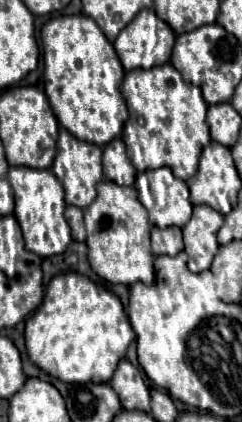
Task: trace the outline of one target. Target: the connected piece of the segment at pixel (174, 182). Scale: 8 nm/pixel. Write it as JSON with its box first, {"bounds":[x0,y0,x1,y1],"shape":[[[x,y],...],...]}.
{"bounds":[135,167,191,227],"shape":[[[161,167],[161,169],[145,171],[145,173],[138,173],[135,183],[135,189],[138,192],[138,198],[141,205],[147,209],[149,213],[149,221],[155,227],[183,227],[189,221],[191,215],[191,201],[189,201],[189,189],[187,183],[177,179],[169,167]]]}

